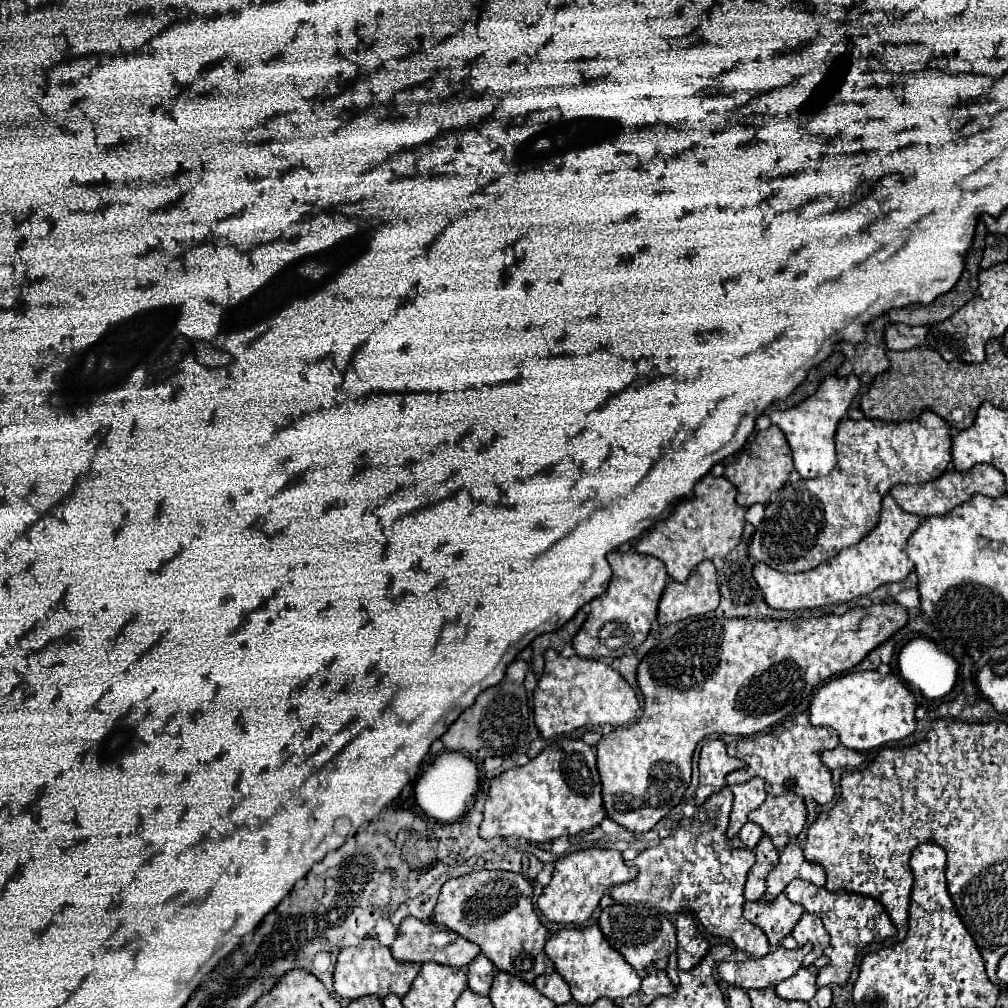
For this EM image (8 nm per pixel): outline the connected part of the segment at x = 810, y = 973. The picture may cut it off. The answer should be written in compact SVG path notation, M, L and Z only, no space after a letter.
M819 956L815 960L815 966L809 966L809 968L801 968L797 970L797 974L793 974L791 978L783 980L777 984L777 994L785 1000L811 1000L815 994L817 994L817 984L815 984L815 978L817 978L817 968L819 966L825 966L829 962L829 958L825 956Z

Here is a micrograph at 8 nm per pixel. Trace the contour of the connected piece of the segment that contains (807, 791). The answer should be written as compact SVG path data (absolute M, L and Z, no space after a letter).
M795 714L785 722L761 732L757 736L739 738L727 745L729 756L741 758L747 762L745 770L731 772L725 780L729 786L745 784L753 776L765 778L769 788L769 796L783 796L787 792L795 792L805 800L813 800L817 804L831 802L835 790L831 782L829 768L821 762L821 752L835 748L839 744L837 732L829 728L813 728L807 714Z

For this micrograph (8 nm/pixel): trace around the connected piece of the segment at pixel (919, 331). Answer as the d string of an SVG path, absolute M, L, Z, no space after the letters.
M889 324L885 328L885 346L889 350L911 350L923 344L925 334L927 334L927 326Z

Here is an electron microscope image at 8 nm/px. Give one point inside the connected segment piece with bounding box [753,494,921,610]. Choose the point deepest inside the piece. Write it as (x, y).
(878, 559)

